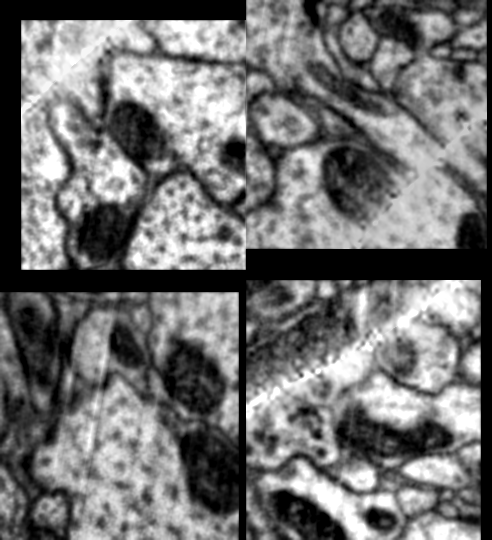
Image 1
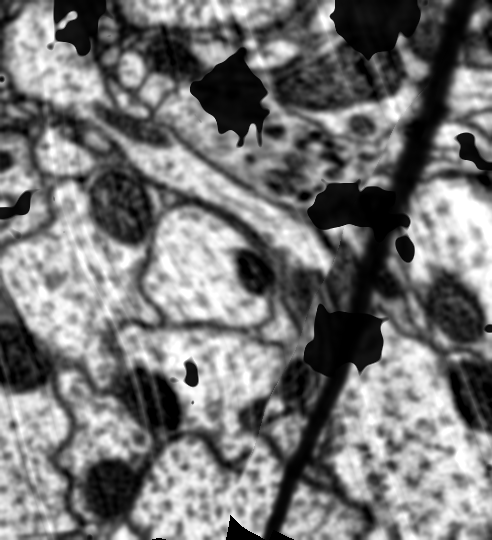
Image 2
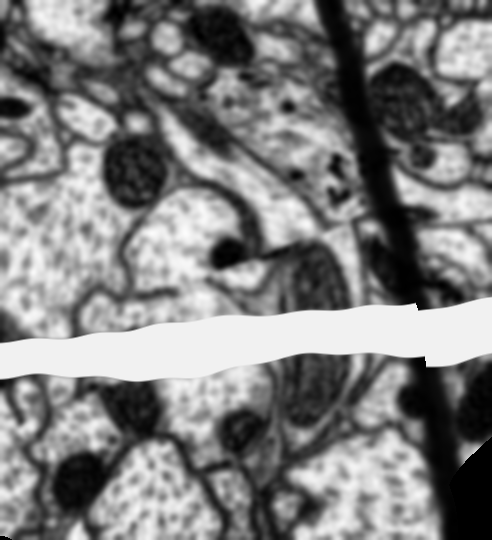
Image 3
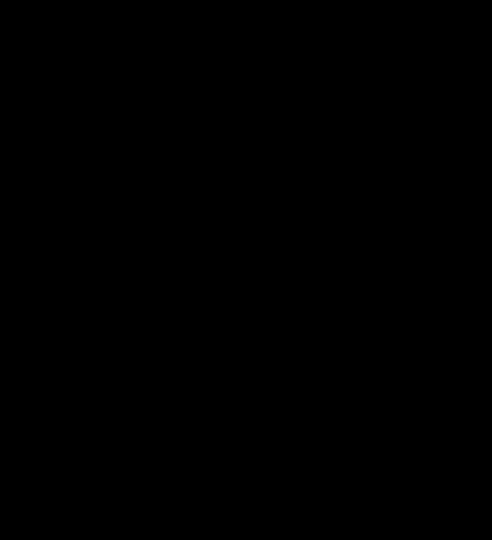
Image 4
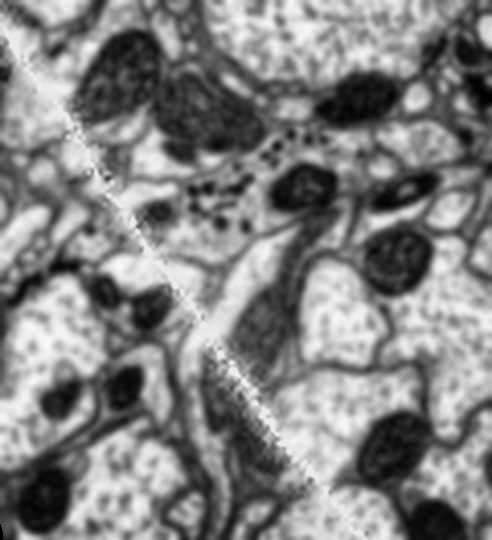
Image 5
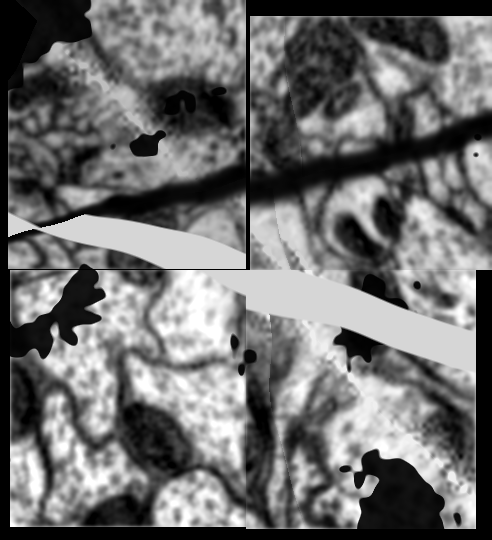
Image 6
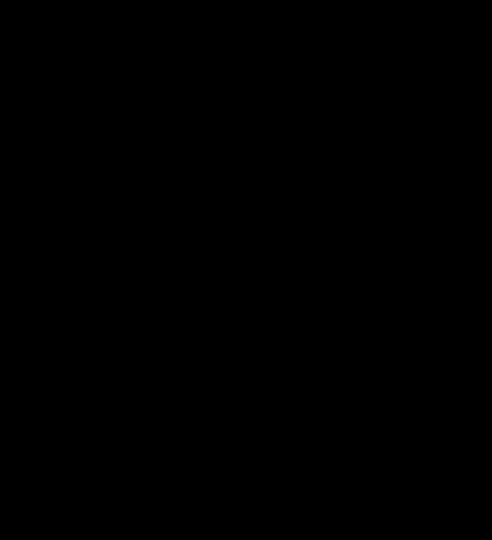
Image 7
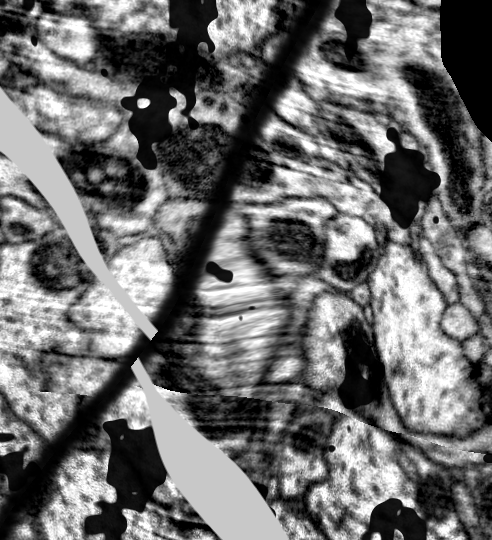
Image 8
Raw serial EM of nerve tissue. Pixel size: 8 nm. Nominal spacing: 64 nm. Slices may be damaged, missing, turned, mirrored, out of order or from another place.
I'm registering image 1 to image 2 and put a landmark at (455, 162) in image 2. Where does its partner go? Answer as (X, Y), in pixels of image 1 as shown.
(453, 502)

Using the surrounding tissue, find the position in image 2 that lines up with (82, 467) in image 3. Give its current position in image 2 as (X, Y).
(113, 471)

